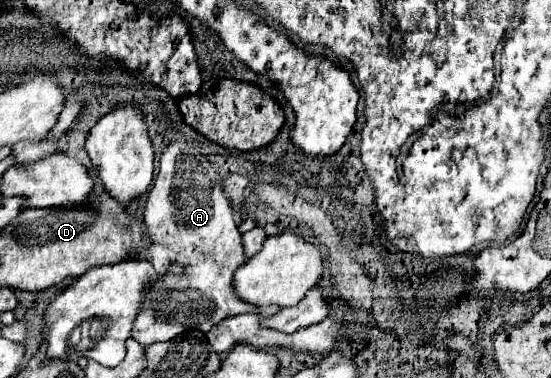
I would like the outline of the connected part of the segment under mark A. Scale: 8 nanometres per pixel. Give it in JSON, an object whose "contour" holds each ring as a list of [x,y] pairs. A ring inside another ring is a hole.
{"contour":[[[174,142],[168,144],[166,152],[160,160],[160,172],[154,182],[154,188],[148,194],[146,210],[144,210],[144,226],[146,234],[150,236],[152,244],[140,252],[132,252],[132,258],[144,258],[152,262],[152,266],[162,274],[162,280],[150,282],[148,290],[142,298],[140,310],[136,314],[134,326],[130,336],[142,344],[150,346],[154,342],[168,342],[176,336],[180,336],[186,330],[202,330],[208,332],[212,326],[216,326],[220,320],[244,314],[244,312],[256,312],[256,306],[248,306],[246,302],[240,302],[232,290],[232,274],[238,266],[244,264],[244,246],[242,246],[242,234],[238,232],[238,226],[232,216],[230,202],[218,184],[218,176],[206,156],[202,156],[194,146],[186,142]],[[168,264],[178,264],[182,268],[180,274],[166,274]]]}

